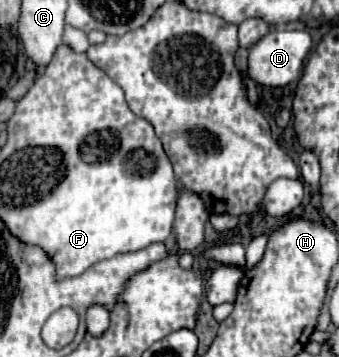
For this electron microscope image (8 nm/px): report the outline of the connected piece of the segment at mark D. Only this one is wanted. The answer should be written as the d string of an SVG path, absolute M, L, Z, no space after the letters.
M270 31L248 51L248 77L264 87L284 87L292 81L298 81L302 75L304 59L312 49L312 37L308 31Z

